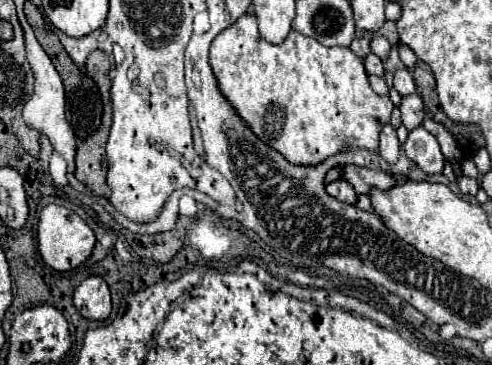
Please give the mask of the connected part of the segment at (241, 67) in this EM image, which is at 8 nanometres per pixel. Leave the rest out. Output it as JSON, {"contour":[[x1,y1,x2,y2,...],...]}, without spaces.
{"contour":[[246,13,242,15,234,25,230,25,228,29,224,29,214,41,212,41,212,47,210,47,210,65,212,65,212,71,214,75,218,77,218,85,220,85,220,91,228,97,228,101,232,103,232,107,238,109,240,117,244,117,244,121,248,121,248,125,252,127,252,131,268,145,272,145,276,151,280,151,290,163,294,165,316,165,320,161,324,161,326,157,334,155,334,153,340,153,342,149,348,151,348,149,368,149,368,151,376,151,378,149,378,135,380,135,380,129,390,121,390,111,394,109,392,101,388,97,380,97,376,95,372,89,370,89,370,83,368,83,368,75,366,75,366,69,364,69,364,61,360,57,356,57,352,53,350,47,324,47,320,45,316,39,312,37,306,37,302,33,296,33,296,31,290,31,288,37,282,41,282,45,272,45,268,41,264,41,260,35,258,35,258,27,256,27,256,17]]}

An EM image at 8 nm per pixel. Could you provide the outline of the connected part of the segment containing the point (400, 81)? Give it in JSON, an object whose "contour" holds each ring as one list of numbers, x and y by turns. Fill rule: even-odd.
{"contour":[[400,69,400,71,394,73,394,87,396,87,396,91,398,91,402,97,416,91,414,79,412,79,412,75,410,75,408,69]]}

